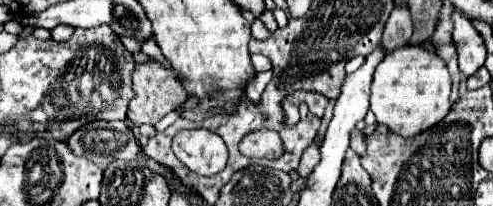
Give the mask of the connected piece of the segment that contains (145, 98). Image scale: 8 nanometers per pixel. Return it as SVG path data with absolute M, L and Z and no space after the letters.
M157 62L135 68L133 90L135 98L129 102L127 118L135 126L155 126L167 112L181 106L183 98L187 98L183 84L171 74L171 70L165 70Z

